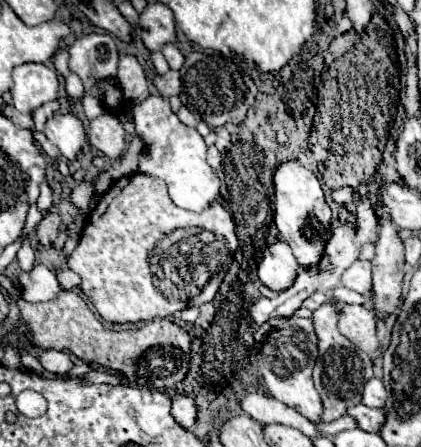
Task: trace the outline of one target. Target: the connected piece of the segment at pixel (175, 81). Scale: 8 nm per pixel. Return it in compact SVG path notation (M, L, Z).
M170 70L170 72L164 74L164 76L156 76L156 78L154 78L154 86L156 86L156 90L158 90L164 98L176 96L176 94L180 94L180 88L182 88L180 74L178 74L176 70Z

